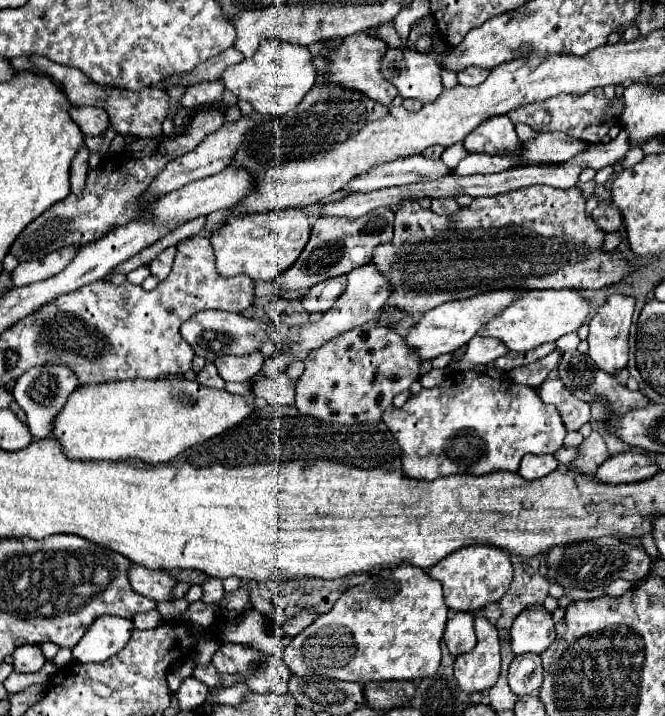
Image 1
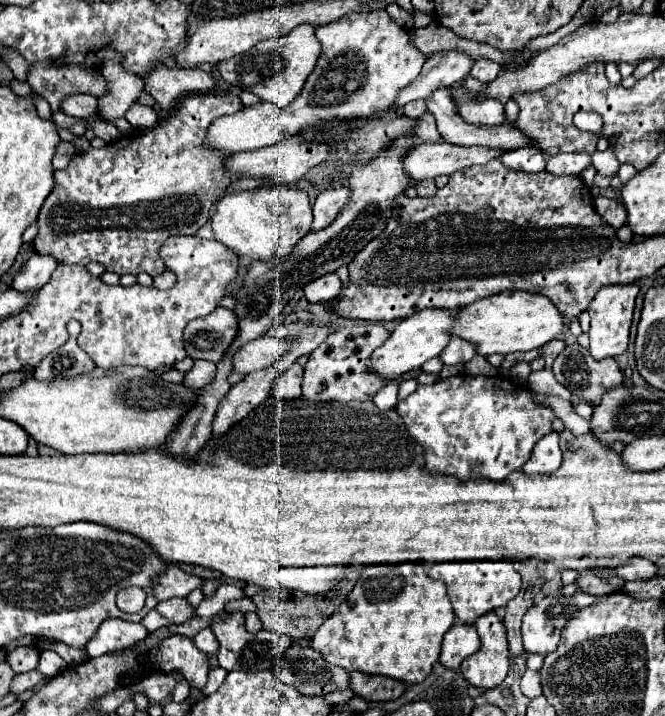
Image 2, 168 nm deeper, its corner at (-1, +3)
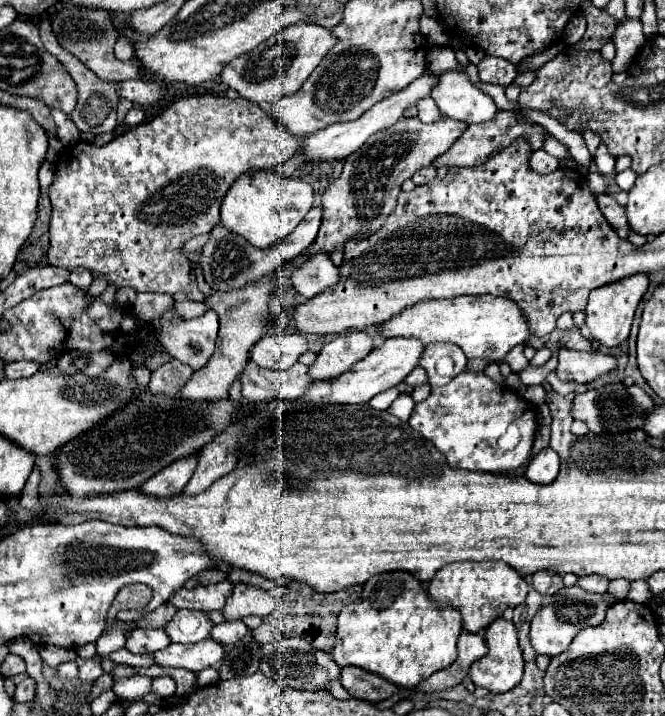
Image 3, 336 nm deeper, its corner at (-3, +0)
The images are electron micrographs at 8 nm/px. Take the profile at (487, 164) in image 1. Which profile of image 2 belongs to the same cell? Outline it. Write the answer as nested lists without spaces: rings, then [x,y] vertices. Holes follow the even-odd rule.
[[[529,146],[513,152],[505,152],[499,156],[503,166],[509,166],[511,170],[523,170],[523,172],[541,172],[545,168],[545,154],[539,146]]]

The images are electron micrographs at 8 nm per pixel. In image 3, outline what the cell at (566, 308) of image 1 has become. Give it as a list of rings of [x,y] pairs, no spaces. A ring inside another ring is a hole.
[[[463,295],[443,301],[423,301],[403,309],[391,321],[385,321],[377,327],[379,335],[385,339],[391,337],[413,337],[427,343],[445,341],[463,349],[469,359],[481,357],[487,361],[501,361],[515,345],[523,345],[529,339],[529,325],[519,307],[495,295]]]

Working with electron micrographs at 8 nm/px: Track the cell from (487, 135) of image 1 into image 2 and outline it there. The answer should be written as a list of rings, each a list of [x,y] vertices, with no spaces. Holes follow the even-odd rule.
[[[453,92],[459,114],[473,126],[501,126],[505,122],[505,108],[501,102],[489,98],[483,102],[473,100],[473,92]]]

